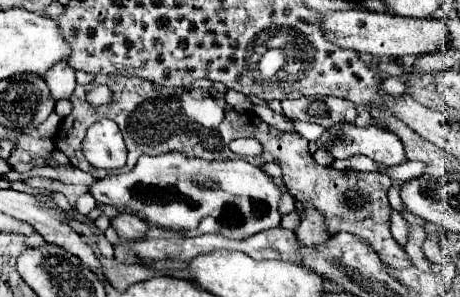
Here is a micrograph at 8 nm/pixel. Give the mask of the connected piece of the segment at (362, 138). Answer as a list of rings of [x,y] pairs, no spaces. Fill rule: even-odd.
[[[343,123],[341,127],[327,129],[323,141],[329,145],[335,159],[345,159],[349,155],[367,155],[377,163],[395,167],[407,161],[401,139],[391,131],[381,131],[379,127],[355,127]]]

